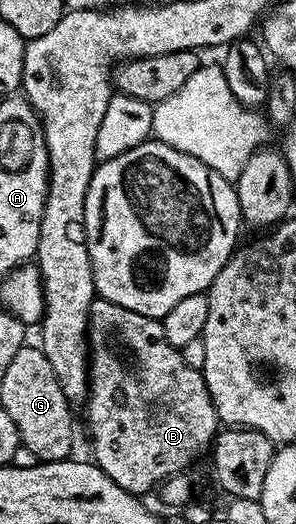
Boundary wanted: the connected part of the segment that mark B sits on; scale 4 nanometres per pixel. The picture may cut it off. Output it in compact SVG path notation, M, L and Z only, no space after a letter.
M96 297L94 304L91 305L89 312L89 320L87 321L87 341L89 343L89 369L91 371L91 385L89 393L85 399L85 407L87 406L87 430L91 433L91 450L93 461L96 466L100 466L105 472L105 476L109 476L109 480L113 480L121 488L125 488L129 493L136 496L146 495L146 490L154 491L160 483L171 478L174 474L181 474L190 471L190 466L198 460L199 457L206 455L210 451L217 431L220 429L221 423L213 400L209 396L209 388L203 379L202 369L190 366L183 359L184 355L173 344L169 344L169 340L165 340L165 328L162 321L149 316L141 316L141 312L129 312L129 308L121 308L121 304L113 304L109 300Z

